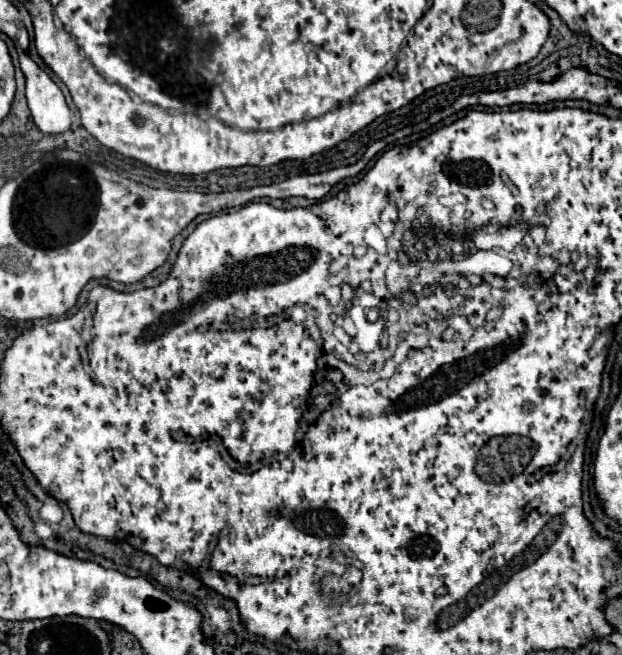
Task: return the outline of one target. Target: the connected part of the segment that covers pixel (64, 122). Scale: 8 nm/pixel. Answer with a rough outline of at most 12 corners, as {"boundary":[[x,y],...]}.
{"boundary":[[20,56],[34,124],[66,132],[72,112],[58,84]]}

